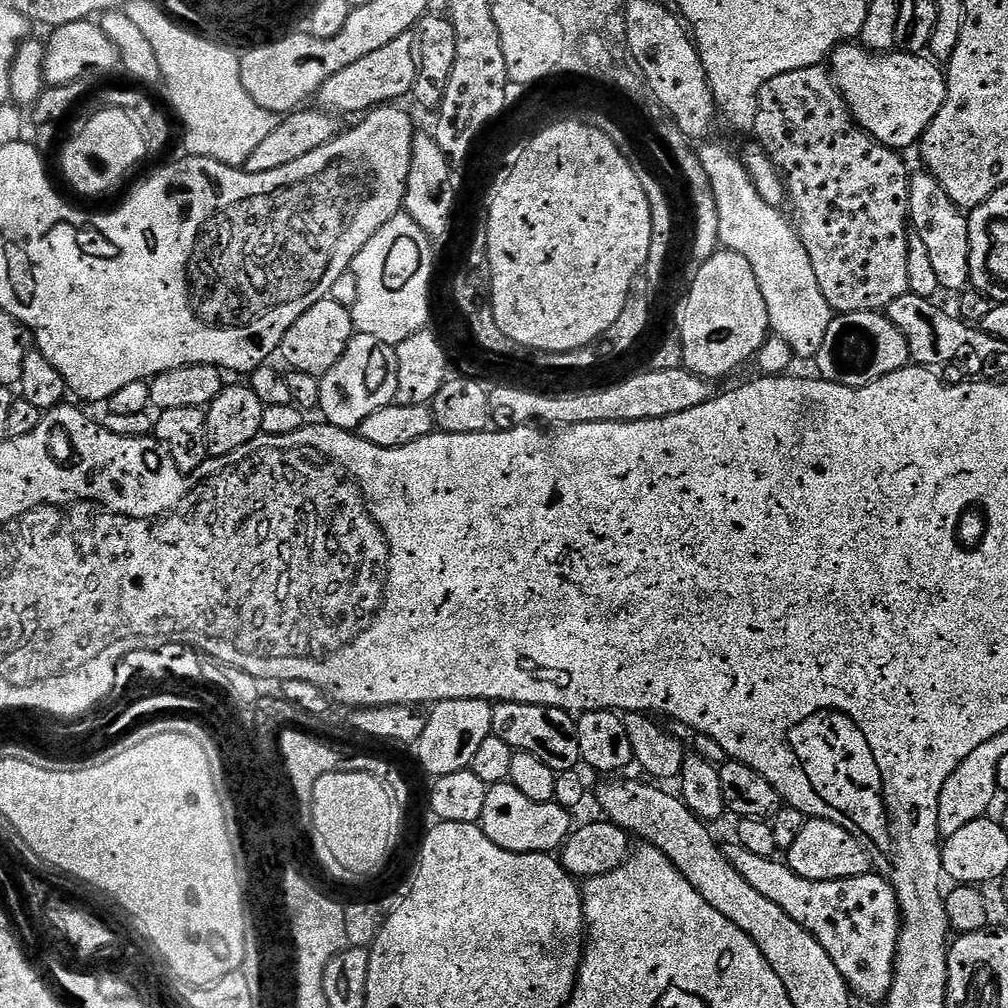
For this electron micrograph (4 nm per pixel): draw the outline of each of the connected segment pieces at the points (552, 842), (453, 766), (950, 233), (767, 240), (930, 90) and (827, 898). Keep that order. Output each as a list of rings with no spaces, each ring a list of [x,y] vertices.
[[[505,782],[489,787],[478,824],[484,829],[486,838],[502,846],[502,850],[552,854],[563,848],[565,840],[572,833],[572,816],[573,813],[562,805],[555,802],[534,802],[531,798],[526,798],[522,790]]]
[[[446,699],[433,705],[425,730],[420,735],[414,751],[423,768],[432,778],[454,774],[467,769],[475,752],[492,733],[492,704],[482,699]]]
[[[920,170],[912,176],[912,207],[910,224],[914,235],[922,238],[926,251],[930,254],[938,282],[946,293],[960,294],[970,284],[970,238],[968,237],[968,218],[965,209],[952,201],[942,190],[942,186],[927,170]]]
[[[724,144],[699,145],[702,170],[706,170],[706,178],[710,178],[710,186],[714,194],[714,202],[718,206],[718,234],[720,244],[734,254],[742,254],[746,262],[754,270],[754,278],[758,278],[758,290],[762,290],[762,298],[766,298],[766,314],[769,329],[790,346],[793,357],[808,356],[815,358],[818,350],[822,350],[822,342],[826,342],[826,330],[830,330],[833,318],[832,307],[826,302],[822,289],[818,286],[818,278],[814,275],[814,266],[810,262],[810,254],[806,254],[806,246],[800,240],[800,233],[793,221],[783,216],[780,208],[770,206],[752,181],[752,175],[744,165],[743,159],[736,156]]]
[[[845,42],[832,53],[830,71],[856,123],[887,148],[905,150],[912,143],[913,147],[946,102],[945,69],[924,54],[899,50],[870,52],[859,43]]]
[[[735,842],[723,845],[726,858],[758,894],[782,906],[798,926],[802,926],[830,954],[838,974],[846,981],[853,997],[876,1004],[887,1001],[896,973],[896,951],[900,937],[900,907],[896,891],[879,874],[845,880],[802,878],[787,863],[776,858],[758,858]]]

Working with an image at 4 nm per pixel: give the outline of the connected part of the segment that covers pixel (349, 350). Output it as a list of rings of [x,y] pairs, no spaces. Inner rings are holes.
[[[356,332],[346,346],[342,358],[334,362],[326,375],[320,377],[322,398],[319,415],[329,424],[349,430],[359,429],[360,423],[374,410],[393,403],[398,394],[398,358],[396,349],[373,335]]]

